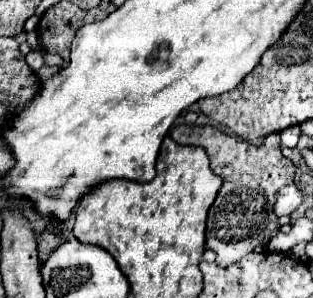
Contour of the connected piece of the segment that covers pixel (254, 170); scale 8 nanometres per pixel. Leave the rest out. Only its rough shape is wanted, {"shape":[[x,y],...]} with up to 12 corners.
{"shape":[[209,124],[171,138],[203,146],[223,178],[207,218],[219,266],[279,232],[295,164],[280,133],[260,146]]}

